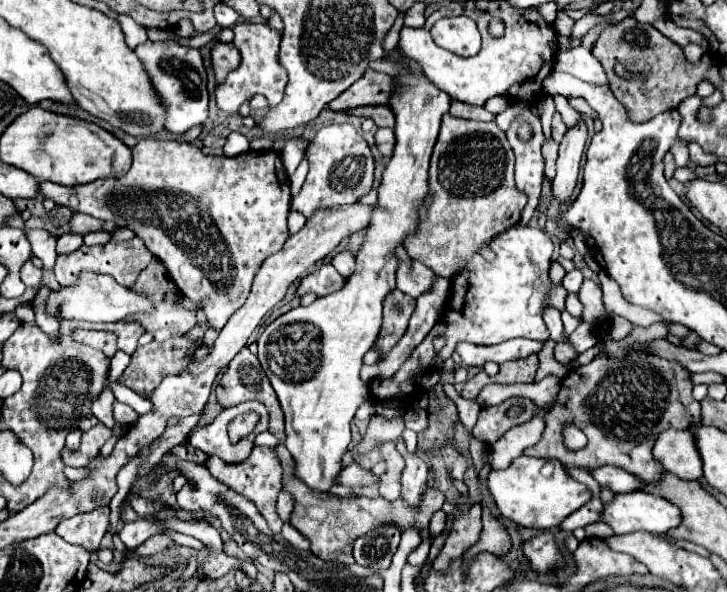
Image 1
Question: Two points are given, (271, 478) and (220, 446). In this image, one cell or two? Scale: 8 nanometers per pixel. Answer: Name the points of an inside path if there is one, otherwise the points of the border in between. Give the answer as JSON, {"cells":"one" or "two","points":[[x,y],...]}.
{"cells":"two","points":[[221,460],[224,460],[227,464],[230,465],[240,464],[250,456],[251,452],[256,447],[256,445]]}

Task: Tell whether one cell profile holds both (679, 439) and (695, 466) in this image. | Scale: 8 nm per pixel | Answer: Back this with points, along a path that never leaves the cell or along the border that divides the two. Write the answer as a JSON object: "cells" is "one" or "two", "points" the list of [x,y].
{"cells":"one","points":[[689,453]]}

